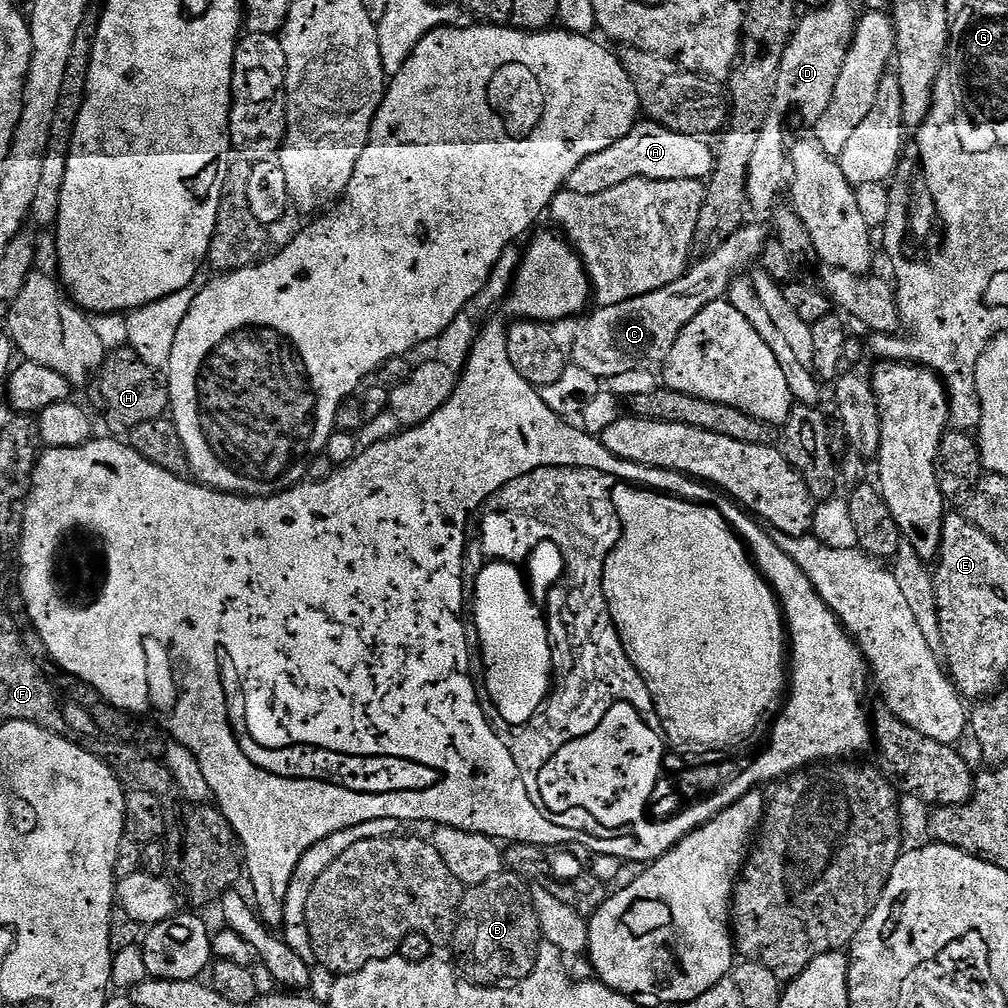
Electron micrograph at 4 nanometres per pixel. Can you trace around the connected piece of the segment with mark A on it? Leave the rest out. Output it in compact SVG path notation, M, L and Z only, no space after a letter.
M637 122L622 138L618 138L606 150L598 150L598 154L590 154L568 175L567 191L589 196L602 190L610 190L627 180L698 180L707 181L712 175L712 167L716 165L713 145L699 136L687 136L684 132L675 132L655 122Z

